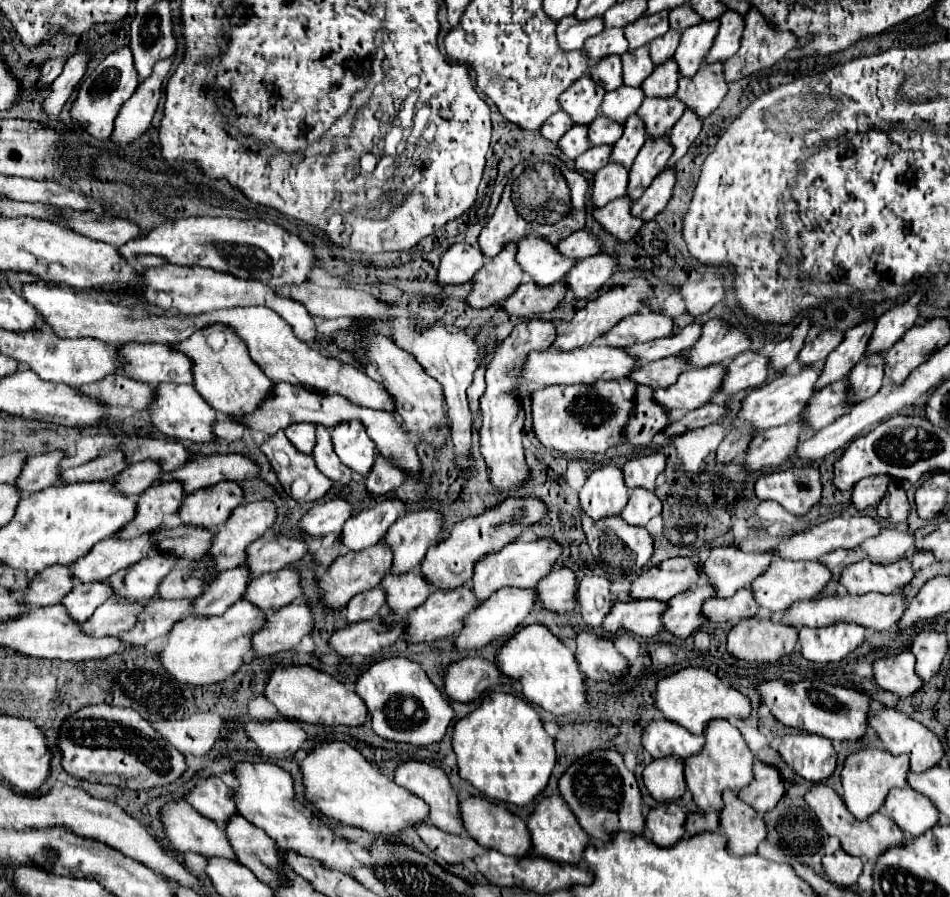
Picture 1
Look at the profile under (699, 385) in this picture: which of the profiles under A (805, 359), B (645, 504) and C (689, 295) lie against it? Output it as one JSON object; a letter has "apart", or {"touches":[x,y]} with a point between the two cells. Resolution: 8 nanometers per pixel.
{"A":"apart","B":"apart","C":"apart"}

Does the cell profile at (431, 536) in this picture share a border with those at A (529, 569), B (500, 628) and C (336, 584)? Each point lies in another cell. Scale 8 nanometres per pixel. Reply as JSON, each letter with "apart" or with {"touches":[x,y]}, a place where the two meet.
{"A":"apart","B":"apart","C":{"touches":[391,554]}}

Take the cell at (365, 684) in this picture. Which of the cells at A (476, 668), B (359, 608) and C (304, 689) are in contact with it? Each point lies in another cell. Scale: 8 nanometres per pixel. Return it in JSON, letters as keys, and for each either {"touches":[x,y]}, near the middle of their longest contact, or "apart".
{"A":{"touches":[446,695]},"B":"apart","C":{"touches":[362,701]}}

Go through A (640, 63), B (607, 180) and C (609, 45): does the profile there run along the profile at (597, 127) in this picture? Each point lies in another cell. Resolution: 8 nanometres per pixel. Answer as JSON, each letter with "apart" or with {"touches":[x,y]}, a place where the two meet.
{"A":"apart","B":"apart","C":"apart"}

